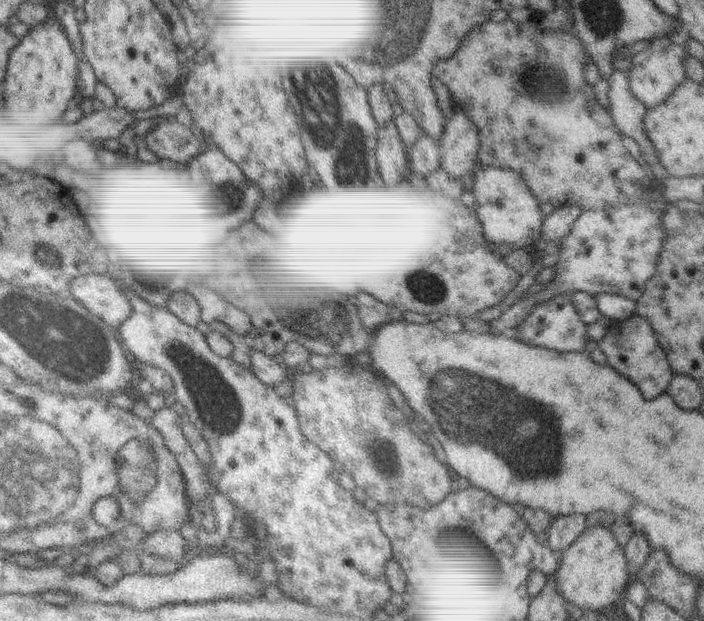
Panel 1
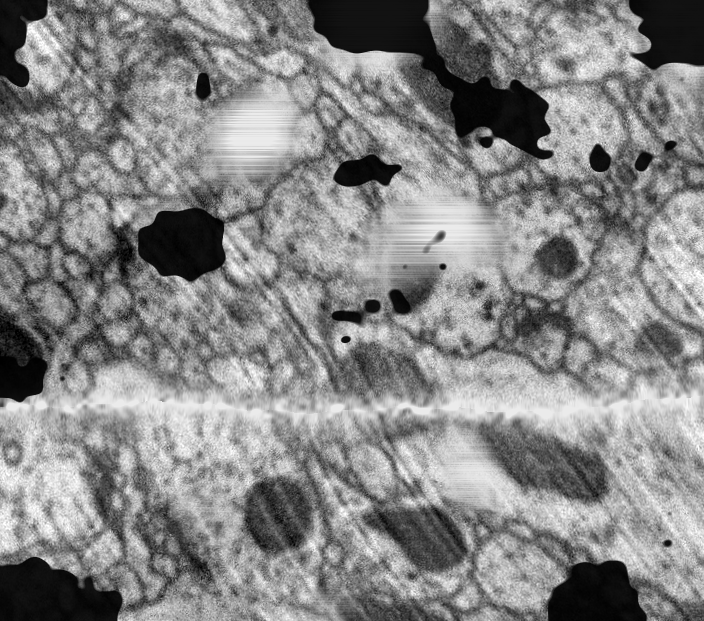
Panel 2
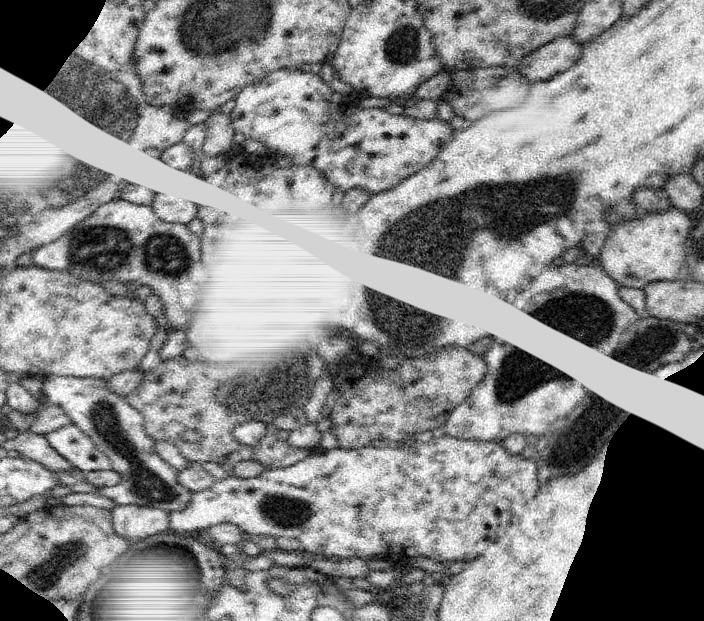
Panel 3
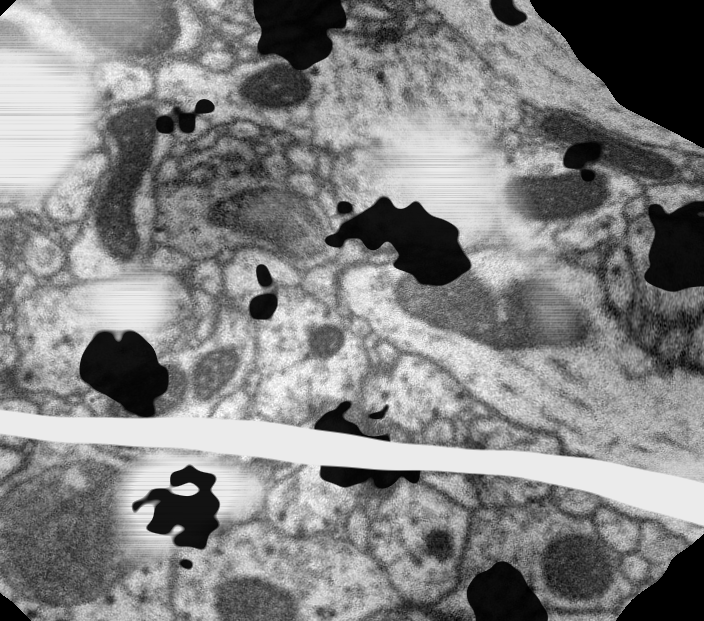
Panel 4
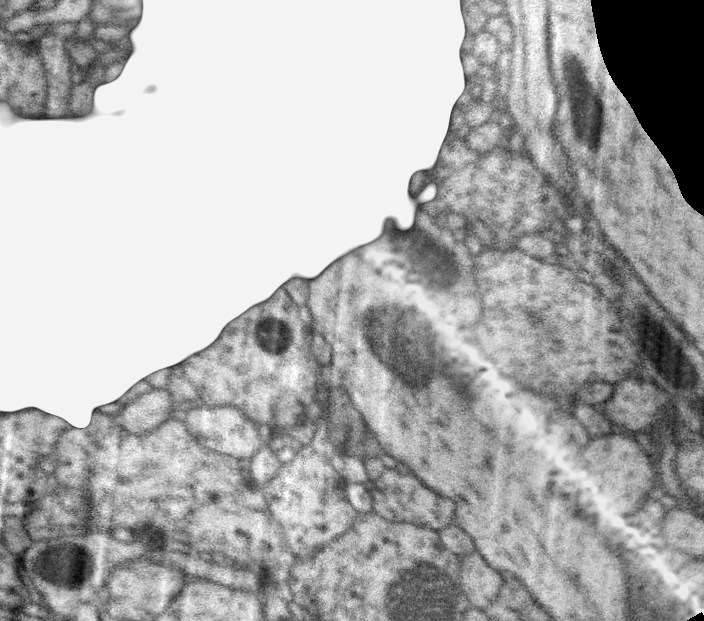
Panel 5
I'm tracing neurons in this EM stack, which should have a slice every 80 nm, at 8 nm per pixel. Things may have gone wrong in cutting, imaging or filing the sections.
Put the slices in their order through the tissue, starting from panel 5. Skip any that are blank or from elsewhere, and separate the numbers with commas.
5, 1, 4, 3, 2

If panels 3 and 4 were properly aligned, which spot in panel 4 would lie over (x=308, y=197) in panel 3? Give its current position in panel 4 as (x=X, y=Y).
(x=344, y=357)

